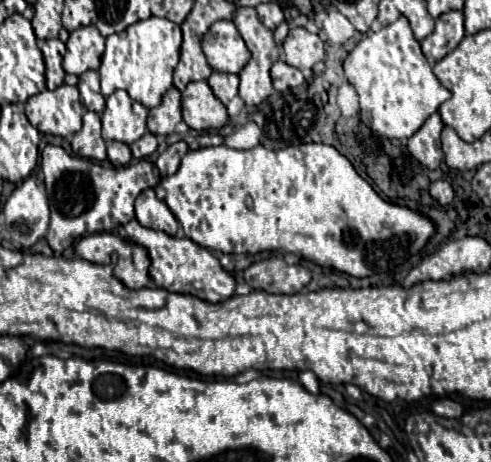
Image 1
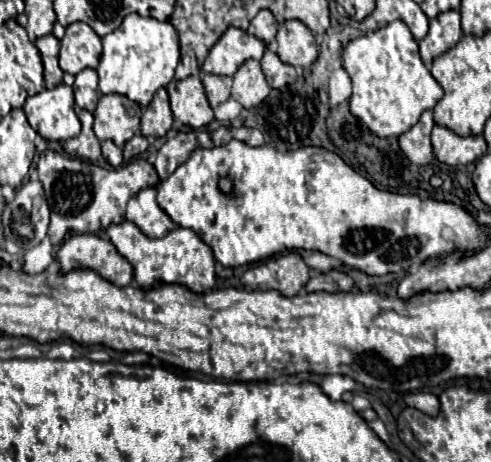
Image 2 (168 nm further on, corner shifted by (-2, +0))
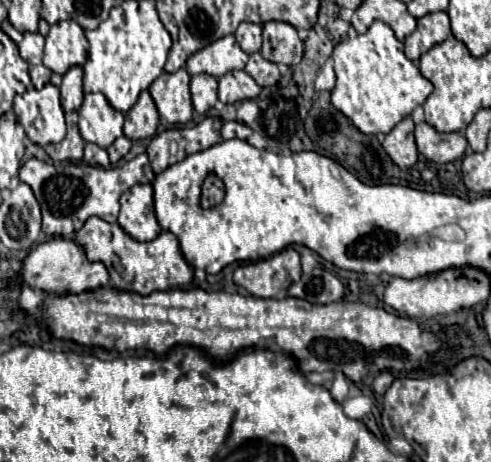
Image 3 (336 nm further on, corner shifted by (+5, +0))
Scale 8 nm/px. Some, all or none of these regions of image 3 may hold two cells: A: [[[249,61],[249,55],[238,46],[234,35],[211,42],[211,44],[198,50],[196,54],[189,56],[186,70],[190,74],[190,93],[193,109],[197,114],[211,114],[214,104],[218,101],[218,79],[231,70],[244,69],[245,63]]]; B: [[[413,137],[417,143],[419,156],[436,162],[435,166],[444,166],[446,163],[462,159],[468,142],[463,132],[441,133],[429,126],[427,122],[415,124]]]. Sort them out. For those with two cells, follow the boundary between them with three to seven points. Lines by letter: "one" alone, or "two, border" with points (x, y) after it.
A: two, border (191, 77), (198, 73), (207, 73), (218, 78)
B: one

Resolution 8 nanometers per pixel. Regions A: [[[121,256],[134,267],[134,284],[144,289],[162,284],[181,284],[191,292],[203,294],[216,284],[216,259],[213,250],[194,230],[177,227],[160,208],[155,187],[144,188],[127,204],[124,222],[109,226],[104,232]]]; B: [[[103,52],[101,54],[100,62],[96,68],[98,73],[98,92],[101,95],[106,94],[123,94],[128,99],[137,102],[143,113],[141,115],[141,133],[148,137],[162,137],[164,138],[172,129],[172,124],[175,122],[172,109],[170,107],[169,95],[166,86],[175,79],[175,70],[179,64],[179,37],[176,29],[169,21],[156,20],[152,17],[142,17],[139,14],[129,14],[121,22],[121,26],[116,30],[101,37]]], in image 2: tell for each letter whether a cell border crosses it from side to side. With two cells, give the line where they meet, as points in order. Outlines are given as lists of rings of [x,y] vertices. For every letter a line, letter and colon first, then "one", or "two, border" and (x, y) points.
A: two, border (124, 219), (131, 221), (150, 237), (159, 237), (173, 227), (176, 227)
B: two, border (164, 87), (160, 87), (155, 92), (144, 109)

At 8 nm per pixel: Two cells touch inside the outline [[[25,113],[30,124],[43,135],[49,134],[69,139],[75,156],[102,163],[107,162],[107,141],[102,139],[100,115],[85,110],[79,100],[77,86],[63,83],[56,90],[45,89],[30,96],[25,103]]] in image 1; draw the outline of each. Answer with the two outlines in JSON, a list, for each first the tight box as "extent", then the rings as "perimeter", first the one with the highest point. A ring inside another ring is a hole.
[{"extent":[25,83,87,139],"perimeter":[[[63,83],[56,90],[45,89],[30,96],[25,103],[25,113],[30,124],[37,128],[43,135],[61,136],[69,139],[79,132],[83,124],[83,115],[87,112],[79,100],[77,86],[69,86]]]},{"extent":[69,112,107,162],"perimeter":[[[84,112],[82,128],[69,140],[75,156],[107,162],[107,141],[102,139],[100,115],[96,112]]]}]

